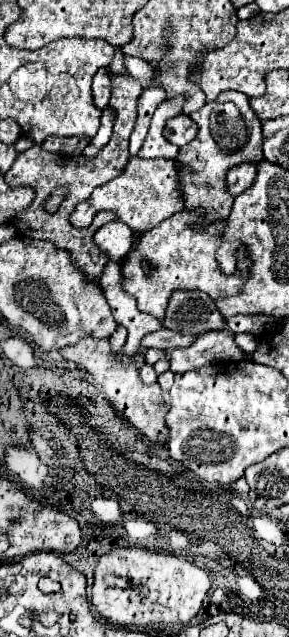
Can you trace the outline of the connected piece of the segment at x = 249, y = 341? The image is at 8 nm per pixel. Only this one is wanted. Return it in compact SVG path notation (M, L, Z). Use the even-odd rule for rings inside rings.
M239 333L239 335L235 335L235 343L247 353L247 355L251 355L251 353L255 353L255 349L257 349L257 337L253 337L253 335L249 335L249 333Z

